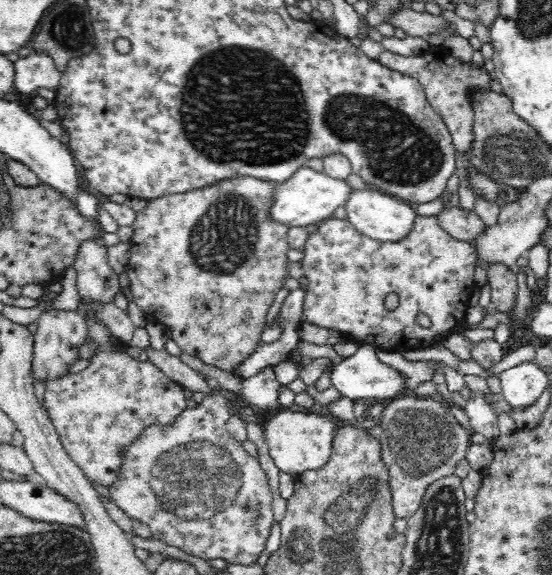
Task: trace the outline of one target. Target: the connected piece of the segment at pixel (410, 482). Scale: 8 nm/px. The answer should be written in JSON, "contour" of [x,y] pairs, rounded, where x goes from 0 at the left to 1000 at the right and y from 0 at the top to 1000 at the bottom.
{"contour":[[[746,685],[723,689],[699,703],[687,729],[690,743],[687,743],[685,762],[694,781],[692,800],[707,830],[703,845],[710,859],[710,880],[719,903],[737,903],[763,882],[768,861],[784,838],[824,823],[830,803],[844,793],[855,755],[832,737],[810,704],[793,690],[759,692]]]}

